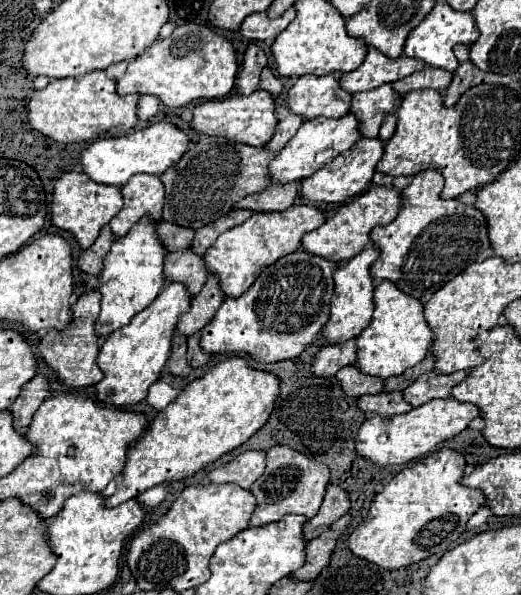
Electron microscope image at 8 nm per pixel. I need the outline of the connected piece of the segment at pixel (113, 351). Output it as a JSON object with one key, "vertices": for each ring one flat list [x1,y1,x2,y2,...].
{"vertices":[[167,284,153,300,153,304,135,314,127,326,115,330,103,340,97,362,103,370,103,380,95,384,99,402,109,406,133,406,147,396,149,386,159,378,161,368,171,354,171,336,175,324,179,320,179,314,189,308,189,302,191,294,183,288,183,284]]}

